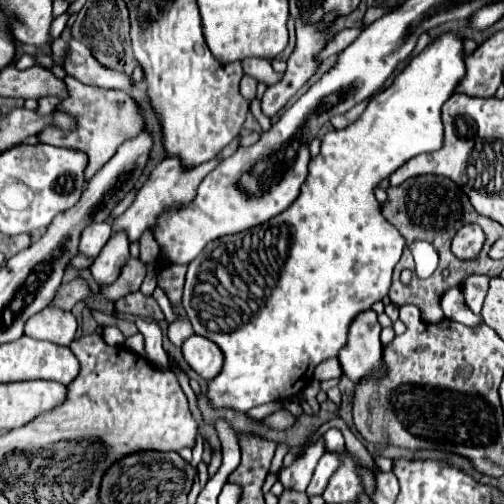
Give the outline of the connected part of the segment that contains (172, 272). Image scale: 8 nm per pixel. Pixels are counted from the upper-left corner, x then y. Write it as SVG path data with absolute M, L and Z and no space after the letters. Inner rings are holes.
M168 266L158 276L158 286L168 294L172 304L182 300L184 276L186 276L186 266Z

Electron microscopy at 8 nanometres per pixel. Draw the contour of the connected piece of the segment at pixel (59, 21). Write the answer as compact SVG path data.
M68 11L55 18L52 22L50 34L52 34L52 39L55 40L60 36L64 28L66 27L67 21L70 17Z

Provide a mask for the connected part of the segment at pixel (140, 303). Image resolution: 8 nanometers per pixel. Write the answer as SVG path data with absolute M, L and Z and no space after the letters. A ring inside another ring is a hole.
M134 292L128 294L126 298L120 298L116 304L118 312L126 312L126 314L134 314L140 318L148 318L154 322L162 322L164 314L160 310L160 306L156 304L156 300L152 296L144 296L142 292Z

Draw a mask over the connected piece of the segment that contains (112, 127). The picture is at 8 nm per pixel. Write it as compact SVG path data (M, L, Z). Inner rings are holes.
M72 76L64 78L70 96L68 100L62 100L56 110L62 114L70 114L76 120L76 126L70 130L60 130L58 126L44 128L36 138L40 142L52 144L52 146L70 146L76 150L84 150L88 154L88 166L86 166L86 178L90 180L116 152L120 142L136 136L144 128L144 116L140 110L140 104L122 90L106 90L98 86L86 86L78 82Z

